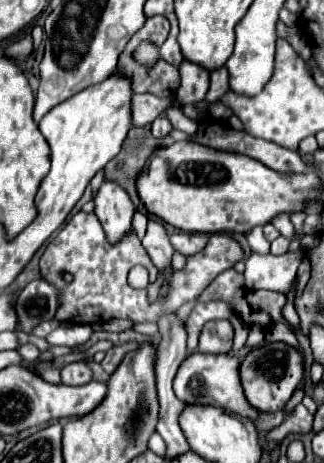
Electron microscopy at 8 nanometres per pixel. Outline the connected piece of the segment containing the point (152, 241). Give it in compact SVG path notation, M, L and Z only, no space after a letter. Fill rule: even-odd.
M149 220L147 224L147 232L143 236L143 246L149 252L153 264L163 270L171 264L171 256L173 256L173 246L169 242L169 234L165 230L165 226L161 222Z

